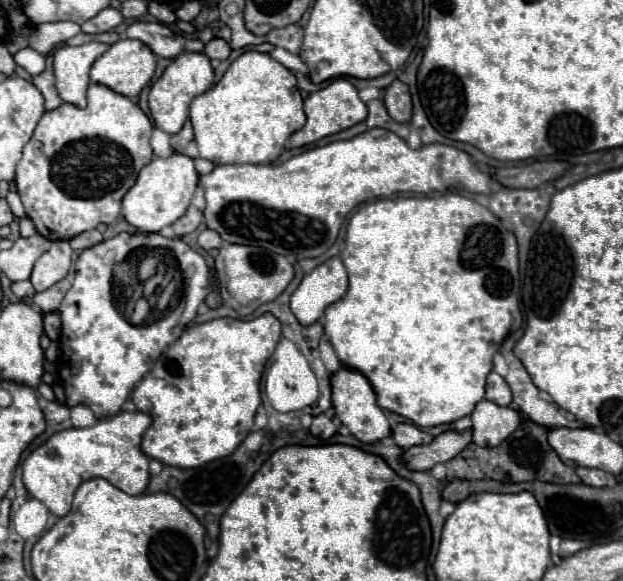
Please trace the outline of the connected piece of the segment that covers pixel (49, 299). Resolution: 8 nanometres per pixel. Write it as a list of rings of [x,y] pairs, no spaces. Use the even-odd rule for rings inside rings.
[[[64,278],[64,280],[60,280],[60,282],[56,282],[52,288],[44,290],[44,292],[38,292],[32,300],[34,300],[34,304],[36,304],[40,310],[44,310],[46,314],[48,314],[48,312],[56,312],[58,306],[60,306],[60,302],[62,302],[62,298],[64,298],[64,294],[70,290],[70,286],[72,286],[70,280]]]

